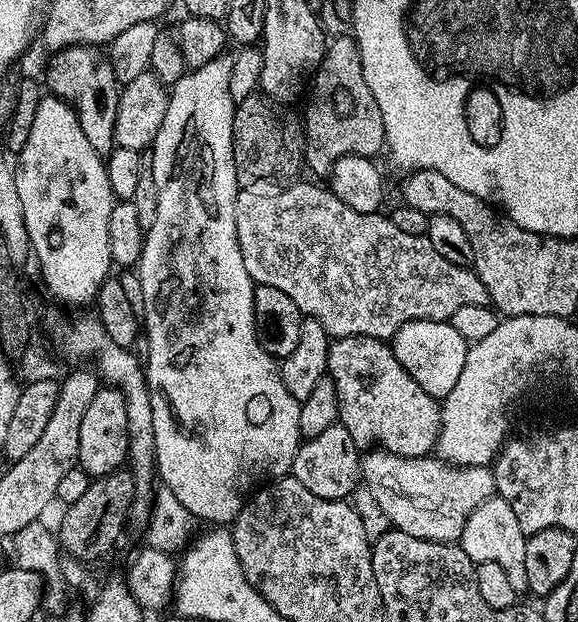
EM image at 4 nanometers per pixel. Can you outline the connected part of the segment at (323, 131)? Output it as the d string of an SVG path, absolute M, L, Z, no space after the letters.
M339 34L337 37L331 38L326 45L326 54L322 57L322 62L319 63L317 71L312 76L312 84L314 88L310 91L310 100L306 103L306 123L304 122L304 163L307 168L311 167L316 174L322 175L322 177L329 176L331 169L334 167L334 163L340 157L345 155L368 155L371 157L377 156L378 150L383 150L386 142L386 134L384 133L384 121L380 117L380 109L376 105L376 101L372 97L372 91L368 89L368 85L364 81L364 71L360 65L360 49L358 43L349 34Z

